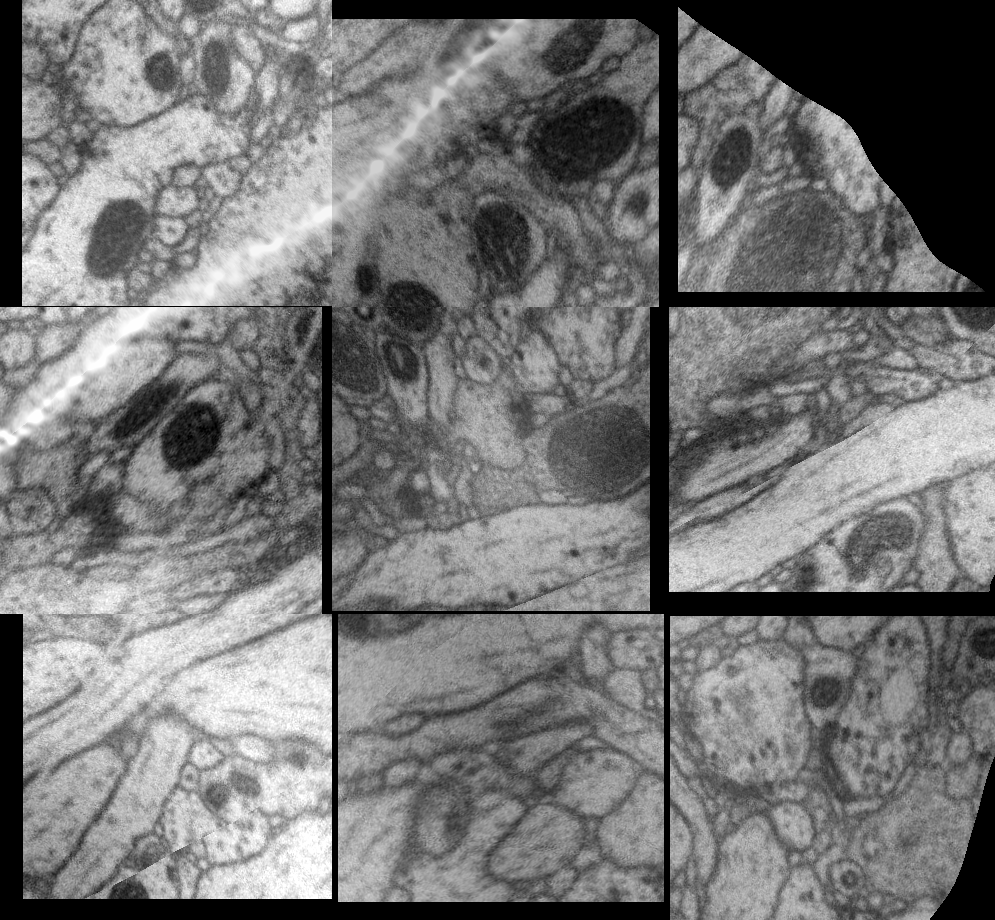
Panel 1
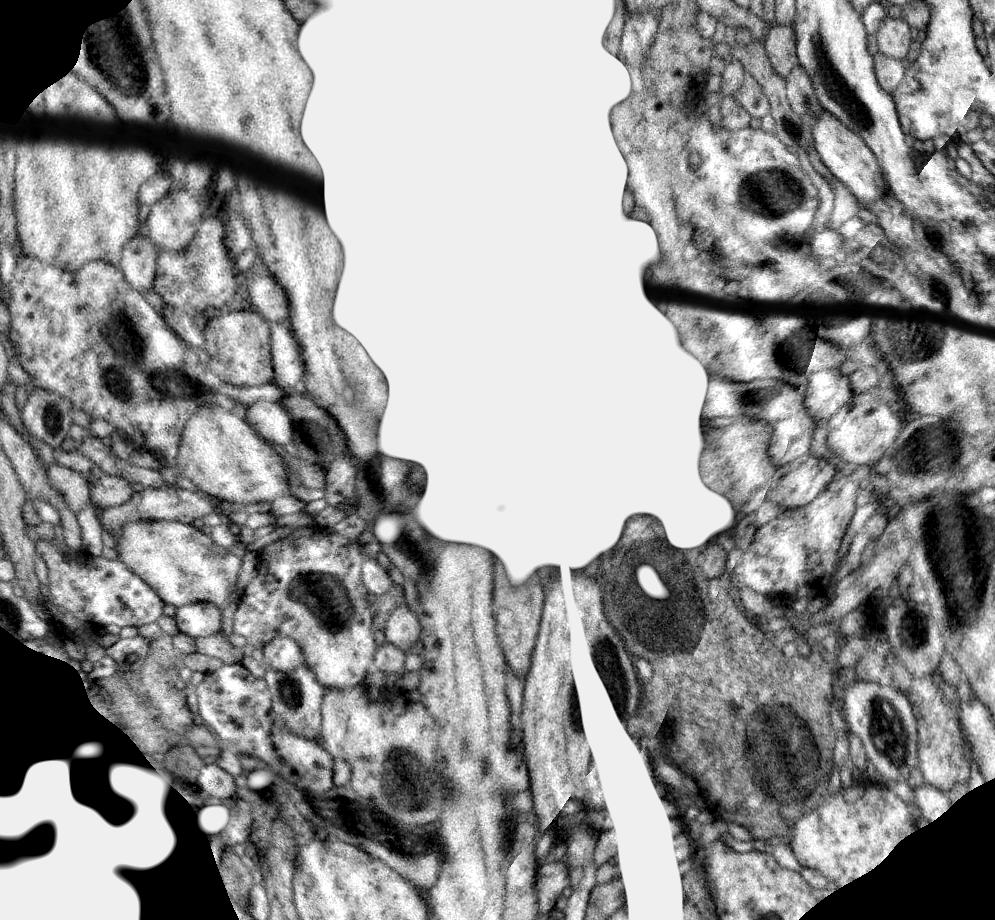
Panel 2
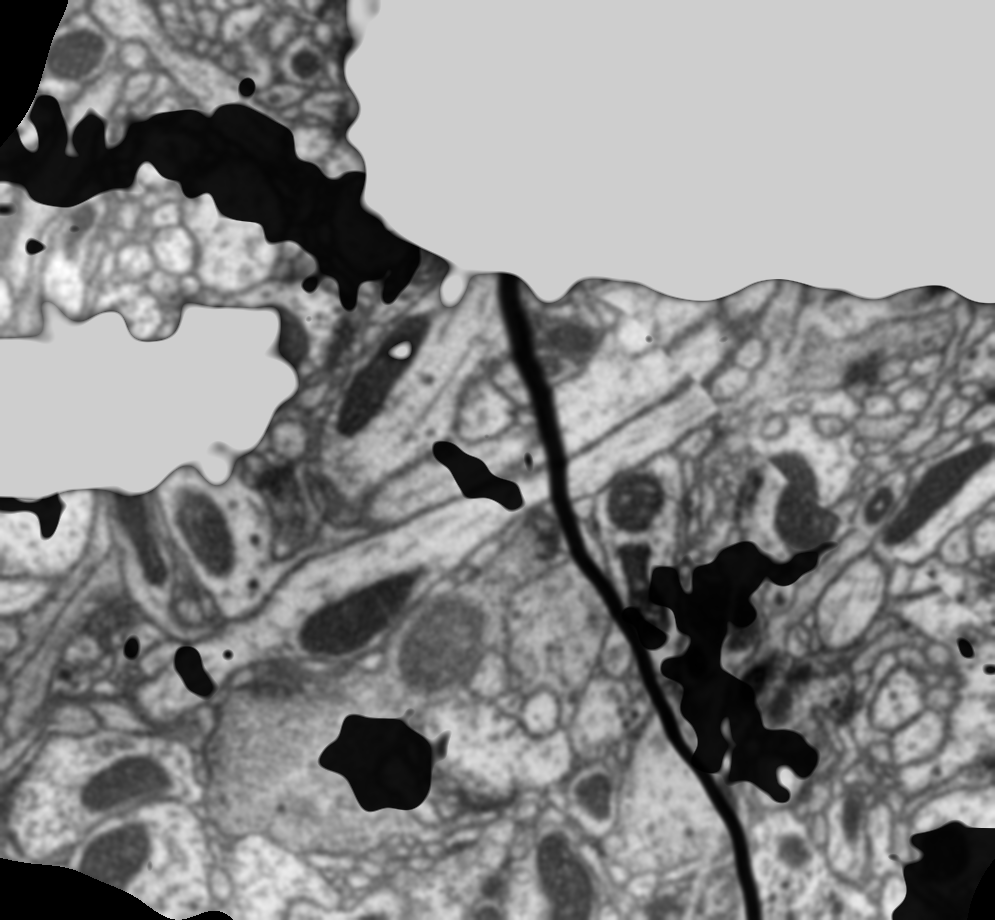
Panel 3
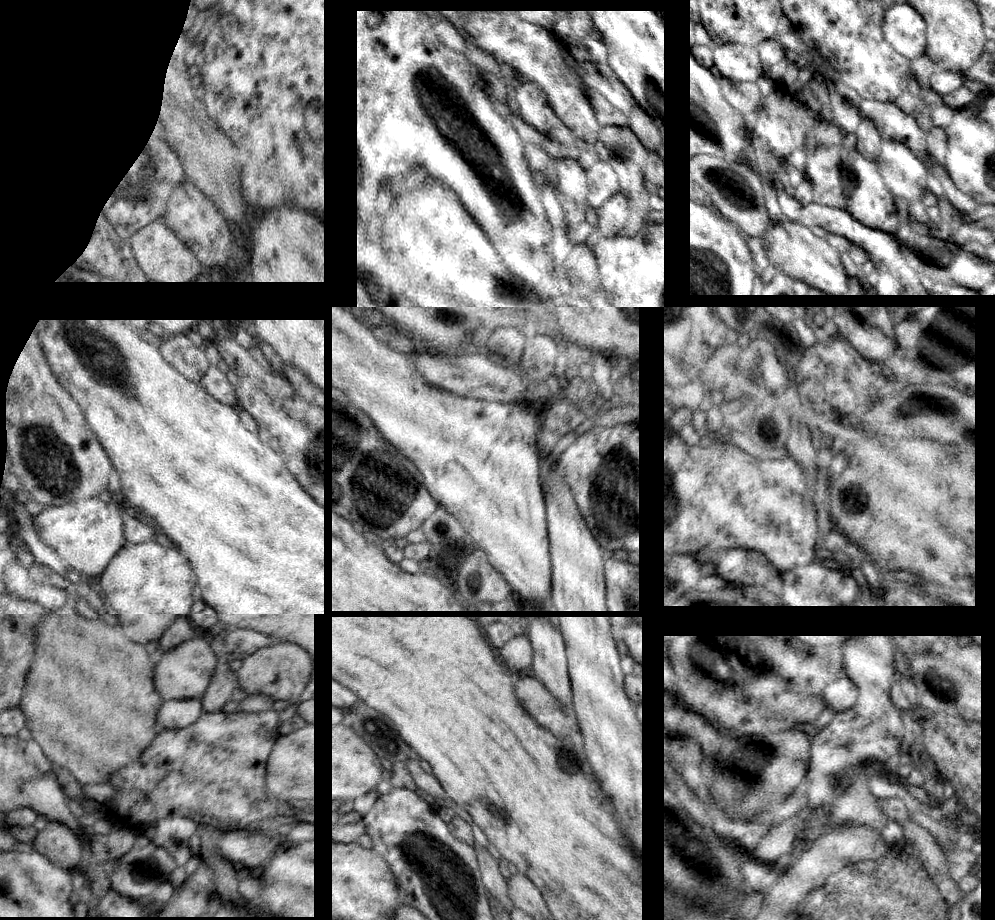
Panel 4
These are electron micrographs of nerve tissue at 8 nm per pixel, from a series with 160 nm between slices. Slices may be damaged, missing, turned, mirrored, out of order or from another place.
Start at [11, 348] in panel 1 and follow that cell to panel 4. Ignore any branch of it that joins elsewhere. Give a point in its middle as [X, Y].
[740, 61]

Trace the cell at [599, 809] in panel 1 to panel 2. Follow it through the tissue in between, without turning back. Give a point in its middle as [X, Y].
[268, 423]

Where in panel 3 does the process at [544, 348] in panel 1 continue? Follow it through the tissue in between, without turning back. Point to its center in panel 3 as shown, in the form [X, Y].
[539, 711]

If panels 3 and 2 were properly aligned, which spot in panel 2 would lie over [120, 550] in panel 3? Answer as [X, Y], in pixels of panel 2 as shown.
[425, 869]

